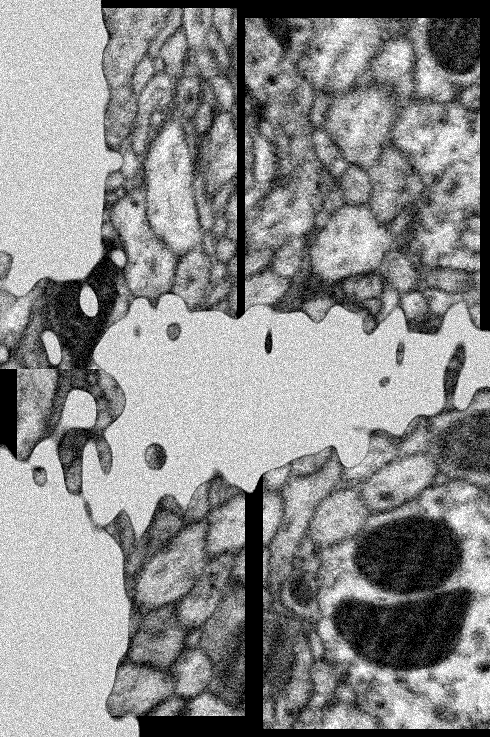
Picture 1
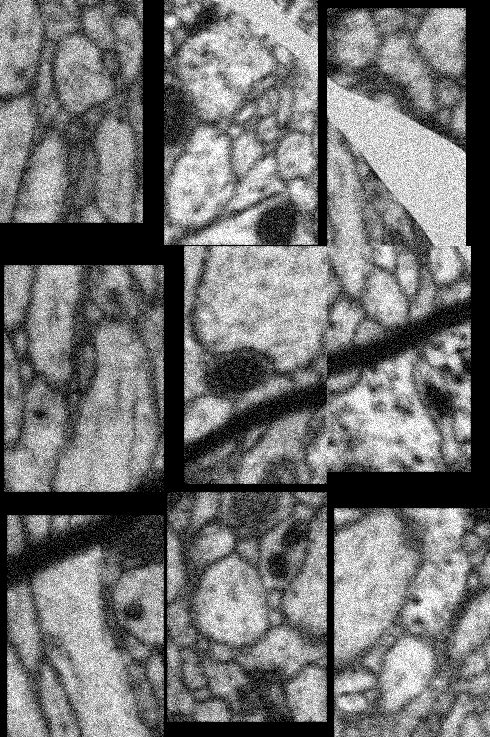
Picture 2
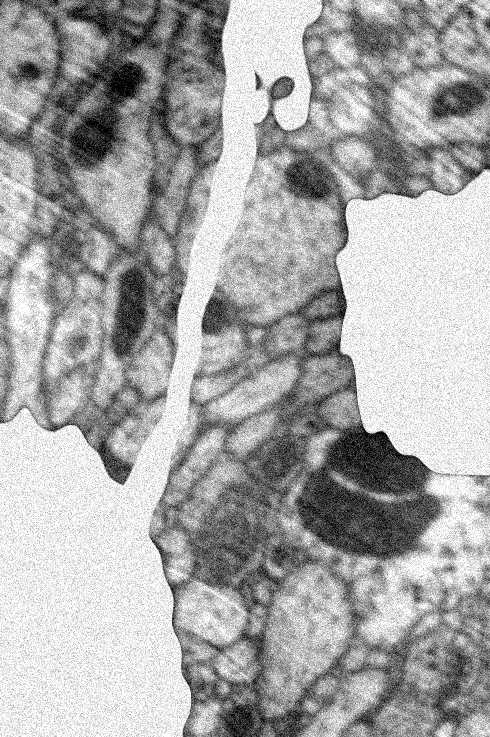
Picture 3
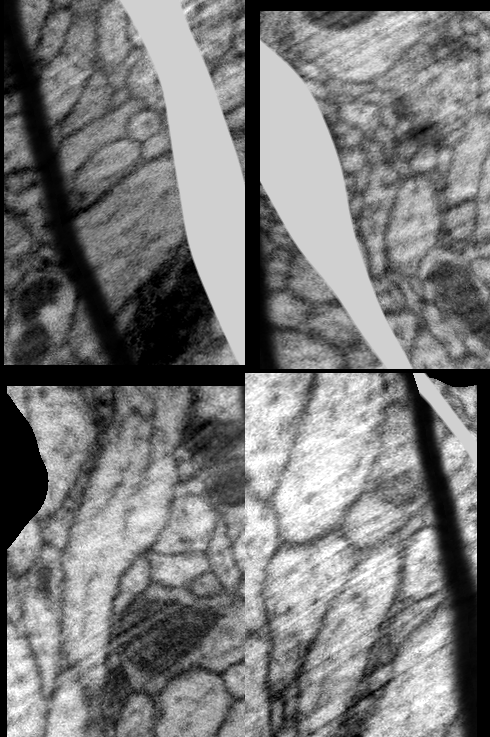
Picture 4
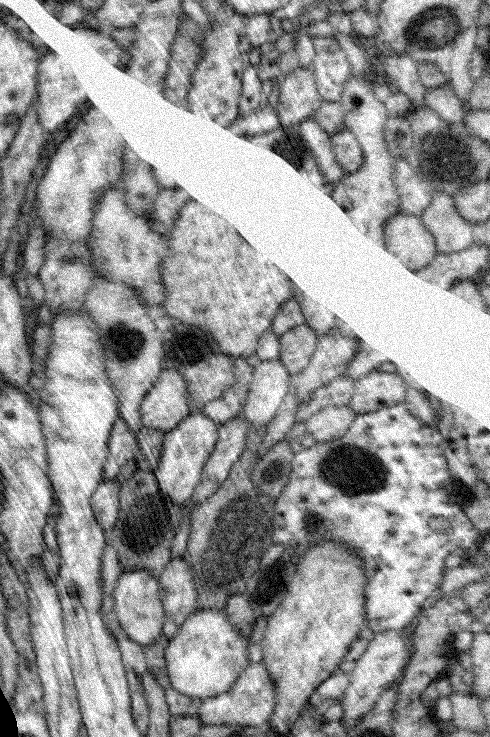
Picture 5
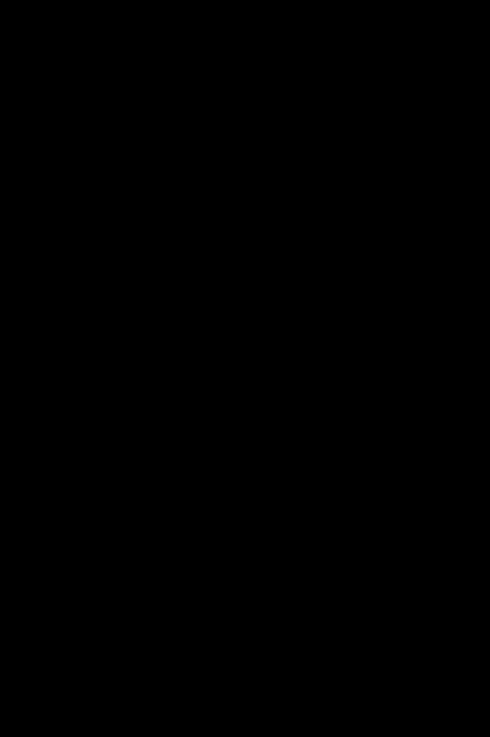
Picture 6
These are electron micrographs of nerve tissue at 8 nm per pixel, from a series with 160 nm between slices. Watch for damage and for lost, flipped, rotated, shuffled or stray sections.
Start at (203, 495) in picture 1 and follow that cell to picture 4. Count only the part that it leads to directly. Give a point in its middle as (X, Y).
(194, 519)

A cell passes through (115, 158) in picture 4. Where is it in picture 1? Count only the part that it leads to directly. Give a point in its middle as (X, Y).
(340, 518)

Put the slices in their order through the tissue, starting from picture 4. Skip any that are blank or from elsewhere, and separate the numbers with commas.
4, 2, 5, 3, 1

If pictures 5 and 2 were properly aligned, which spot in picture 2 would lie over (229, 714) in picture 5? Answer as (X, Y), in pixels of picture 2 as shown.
(240, 673)

